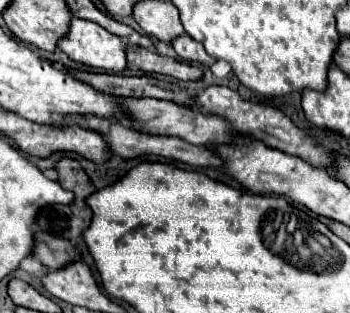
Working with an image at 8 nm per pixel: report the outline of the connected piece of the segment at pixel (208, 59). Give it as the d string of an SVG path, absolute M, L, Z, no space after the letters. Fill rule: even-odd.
M180 34L172 40L172 46L176 50L176 54L186 60L186 62L200 62L204 66L212 66L214 58L206 54L204 46L200 42L196 42L194 38L190 38L188 34Z

